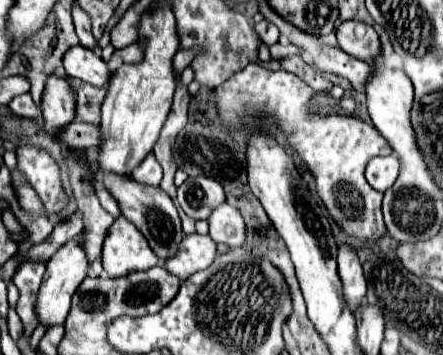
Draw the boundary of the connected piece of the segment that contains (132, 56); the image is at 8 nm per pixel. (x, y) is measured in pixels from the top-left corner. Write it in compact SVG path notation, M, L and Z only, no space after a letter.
M134 42L132 46L126 46L126 48L122 48L121 50L115 50L114 53L120 56L126 64L128 62L140 62L142 60L142 48L140 48L138 42Z

